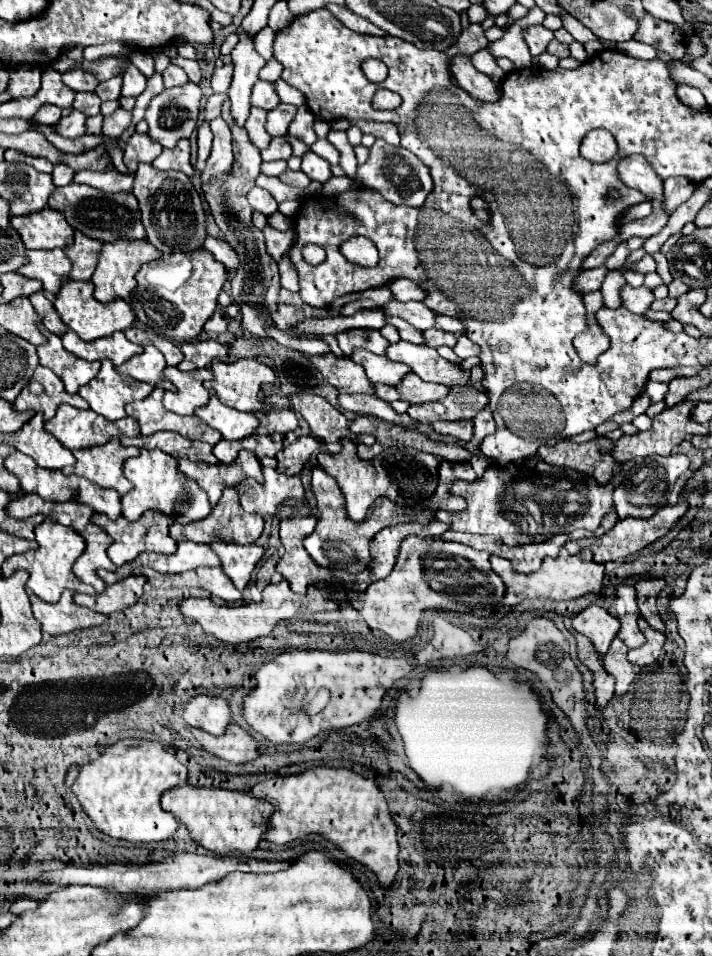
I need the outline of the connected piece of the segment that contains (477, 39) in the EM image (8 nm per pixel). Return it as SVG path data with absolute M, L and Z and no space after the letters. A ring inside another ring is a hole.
M468 25L468 29L464 29L456 41L454 47L448 47L448 51L444 51L448 55L448 59L452 61L452 57L456 53L466 53L468 57L472 57L474 51L480 51L488 45L488 39L484 37L484 31L480 25Z

